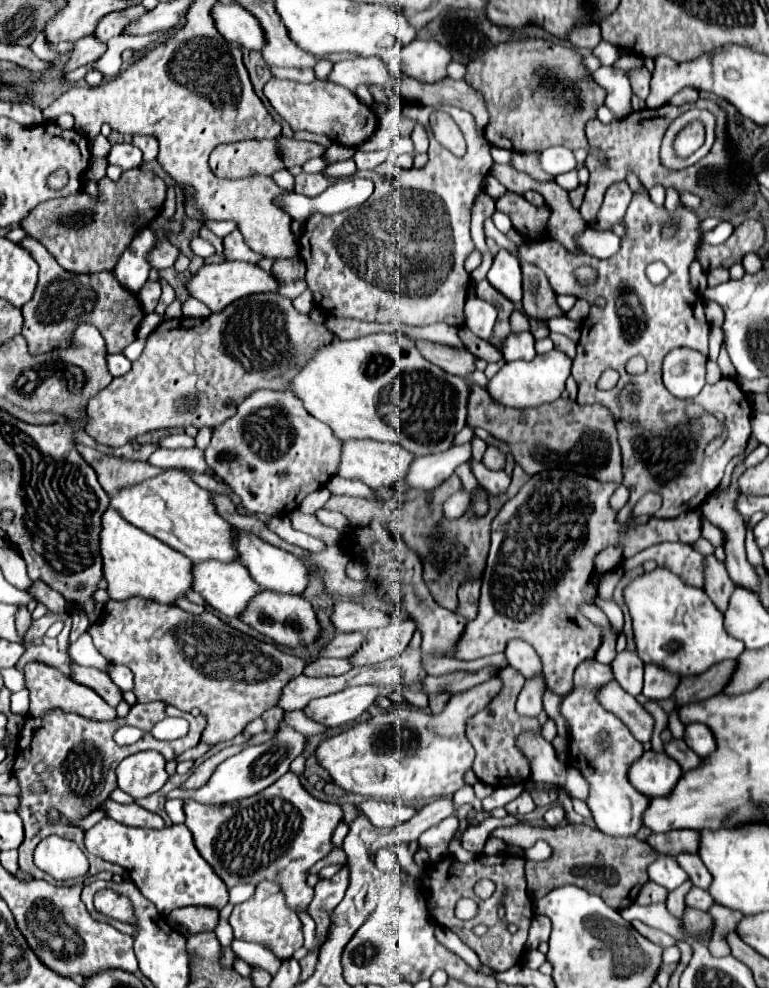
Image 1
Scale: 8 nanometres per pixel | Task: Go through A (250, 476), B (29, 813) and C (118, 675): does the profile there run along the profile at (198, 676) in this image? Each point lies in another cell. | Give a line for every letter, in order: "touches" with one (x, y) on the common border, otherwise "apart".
A: apart
B: touches (165, 702)
C: touches (130, 670)

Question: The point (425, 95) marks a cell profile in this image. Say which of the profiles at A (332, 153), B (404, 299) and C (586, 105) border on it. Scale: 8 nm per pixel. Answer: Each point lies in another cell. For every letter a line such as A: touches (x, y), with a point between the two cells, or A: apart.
A: apart
B: touches (465, 111)
C: touches (483, 99)

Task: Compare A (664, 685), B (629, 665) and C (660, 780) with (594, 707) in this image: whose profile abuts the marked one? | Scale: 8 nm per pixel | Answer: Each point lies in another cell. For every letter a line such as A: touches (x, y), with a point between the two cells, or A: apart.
A: apart
B: touches (613, 671)
C: touches (631, 782)

